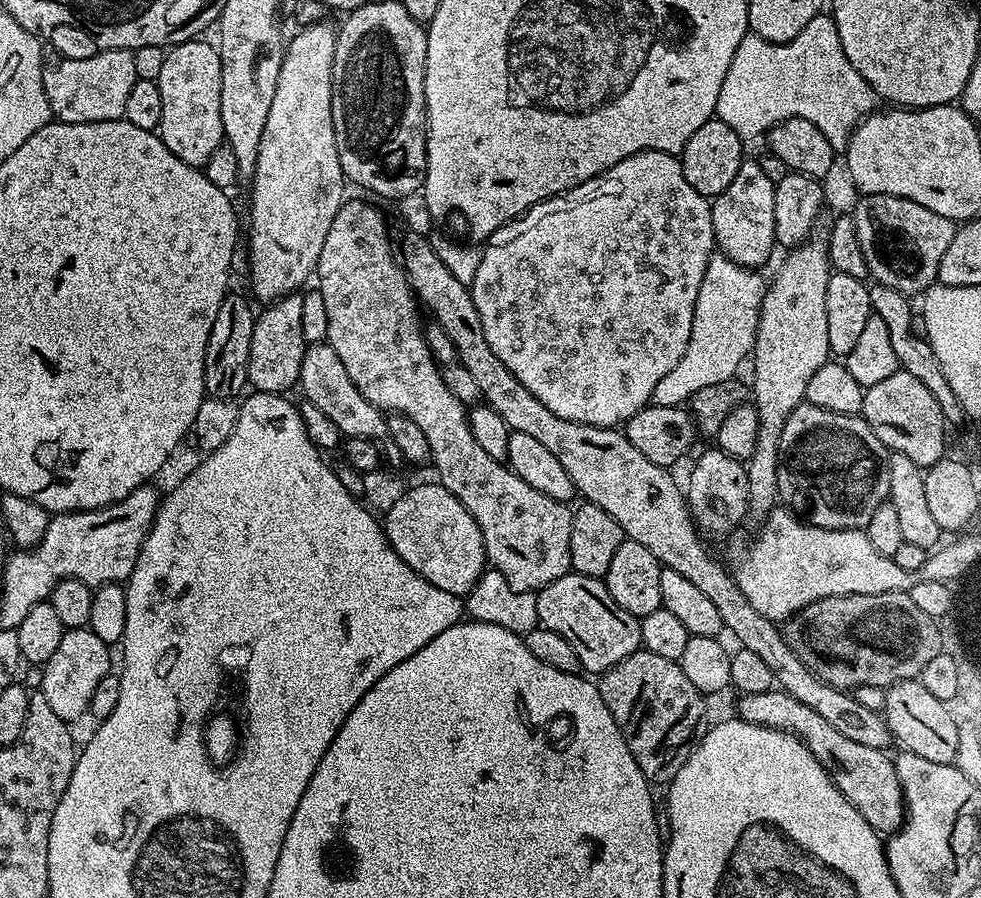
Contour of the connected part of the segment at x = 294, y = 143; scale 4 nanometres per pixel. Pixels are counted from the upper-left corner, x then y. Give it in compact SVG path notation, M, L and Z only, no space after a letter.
M321 18L315 24L303 25L296 37L287 41L284 57L282 58L282 70L278 70L278 90L274 90L274 103L270 106L270 115L266 117L266 126L262 130L262 138L258 146L258 162L254 174L250 177L252 184L252 209L248 212L248 224L246 220L246 240L248 236L248 276L252 279L251 295L263 302L281 300L283 296L299 293L305 287L308 276L316 271L316 263L322 254L322 246L326 242L326 234L330 234L330 222L334 222L334 214L346 203L344 196L344 184L346 177L342 166L338 162L338 146L334 138L334 122L332 121L332 63L334 62L334 50L336 49L337 25L327 24L327 19Z

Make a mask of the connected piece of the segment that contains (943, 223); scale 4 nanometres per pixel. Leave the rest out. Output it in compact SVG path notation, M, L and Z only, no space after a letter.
M890 194L861 195L852 216L858 230L858 242L866 254L869 277L875 283L894 286L905 294L923 293L937 283L942 254L950 247L957 225L950 218L911 201Z

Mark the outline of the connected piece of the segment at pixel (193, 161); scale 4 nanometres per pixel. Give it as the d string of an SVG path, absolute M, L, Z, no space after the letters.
M204 38L188 40L184 44L177 44L167 49L162 62L162 74L155 80L158 91L162 93L162 122L158 129L160 141L182 162L190 166L203 169L205 162L218 150L218 146L225 143L222 130L222 62L215 43L207 44Z

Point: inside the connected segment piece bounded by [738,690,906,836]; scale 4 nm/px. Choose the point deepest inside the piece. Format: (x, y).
(867, 777)

